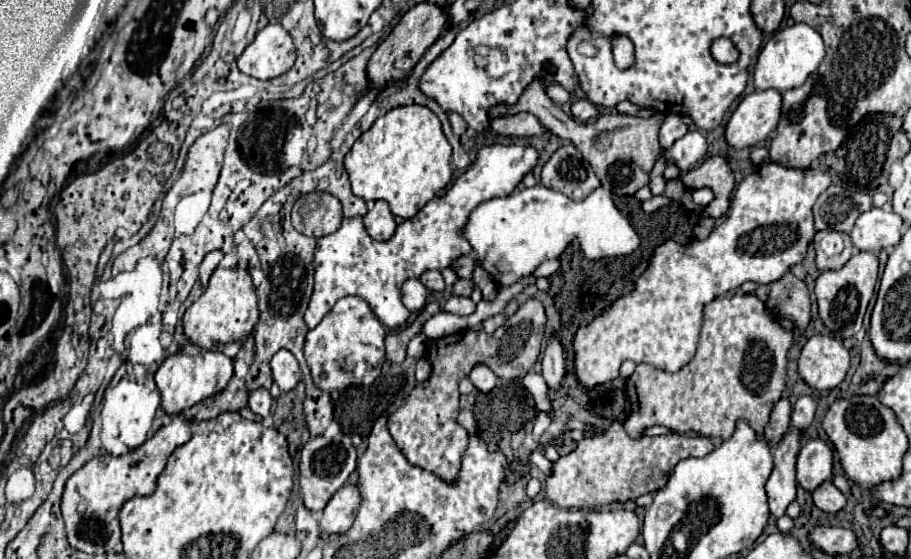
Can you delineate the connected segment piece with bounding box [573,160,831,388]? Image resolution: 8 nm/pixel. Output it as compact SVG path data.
M763 162L743 178L743 182L735 188L731 196L731 210L727 220L715 226L711 236L703 242L691 242L689 246L681 246L673 240L661 244L649 264L649 270L635 282L635 290L627 296L615 300L601 316L597 316L589 326L577 330L573 348L575 348L575 372L579 382L585 388L593 388L599 384L607 384L619 378L619 366L625 360L647 362L667 372L677 372L683 364L687 364L697 348L697 336L701 328L701 312L707 302L725 294L729 290L739 288L743 282L751 280L757 284L769 284L791 270L791 266L799 264L807 246L815 236L813 226L813 204L823 190L831 184L831 174L827 170L815 168L789 168L777 162Z

